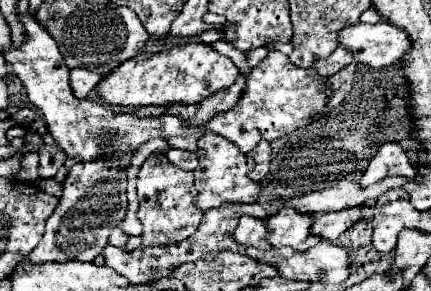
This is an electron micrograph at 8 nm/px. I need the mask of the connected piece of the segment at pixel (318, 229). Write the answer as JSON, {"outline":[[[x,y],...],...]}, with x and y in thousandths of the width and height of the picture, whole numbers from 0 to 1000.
{"outline":[[[845,704],[807,711],[807,718],[794,718],[794,725],[775,725],[775,732],[752,732],[724,766],[719,794],[729,808],[747,808],[761,828],[775,828],[803,787],[812,787],[817,773],[826,773],[840,753],[840,718],[845,718]]]}

